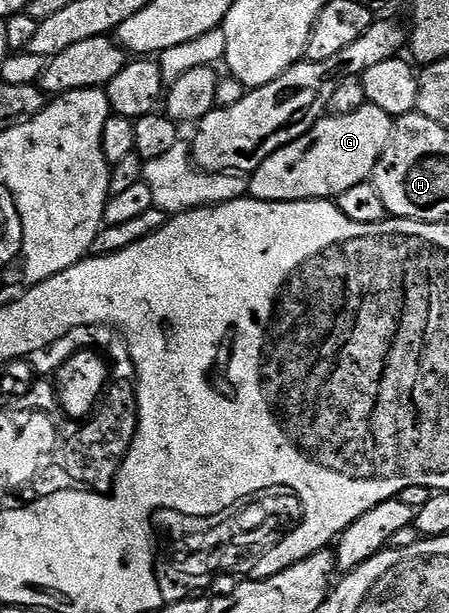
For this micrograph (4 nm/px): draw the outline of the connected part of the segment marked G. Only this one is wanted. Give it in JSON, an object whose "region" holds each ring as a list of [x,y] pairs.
{"region":[[[373,105],[357,108],[349,116],[328,113],[297,140],[273,152],[249,175],[249,194],[259,202],[314,202],[335,200],[353,184],[368,181],[385,144],[389,144],[392,115]]]}

